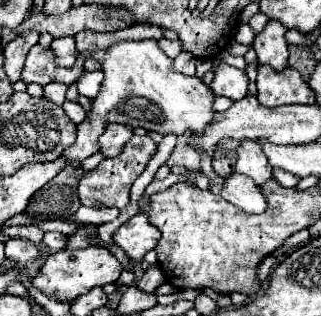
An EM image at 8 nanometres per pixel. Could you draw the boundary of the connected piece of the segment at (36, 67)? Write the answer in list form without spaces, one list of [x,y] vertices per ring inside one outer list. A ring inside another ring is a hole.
[[[36,47],[28,53],[26,67],[22,71],[22,81],[26,83],[40,83],[45,85],[50,82],[59,82],[70,85],[76,82],[83,73],[84,56],[78,52],[76,63],[72,68],[56,67],[54,55],[50,48]],[[67,74],[76,74],[67,76]]]

